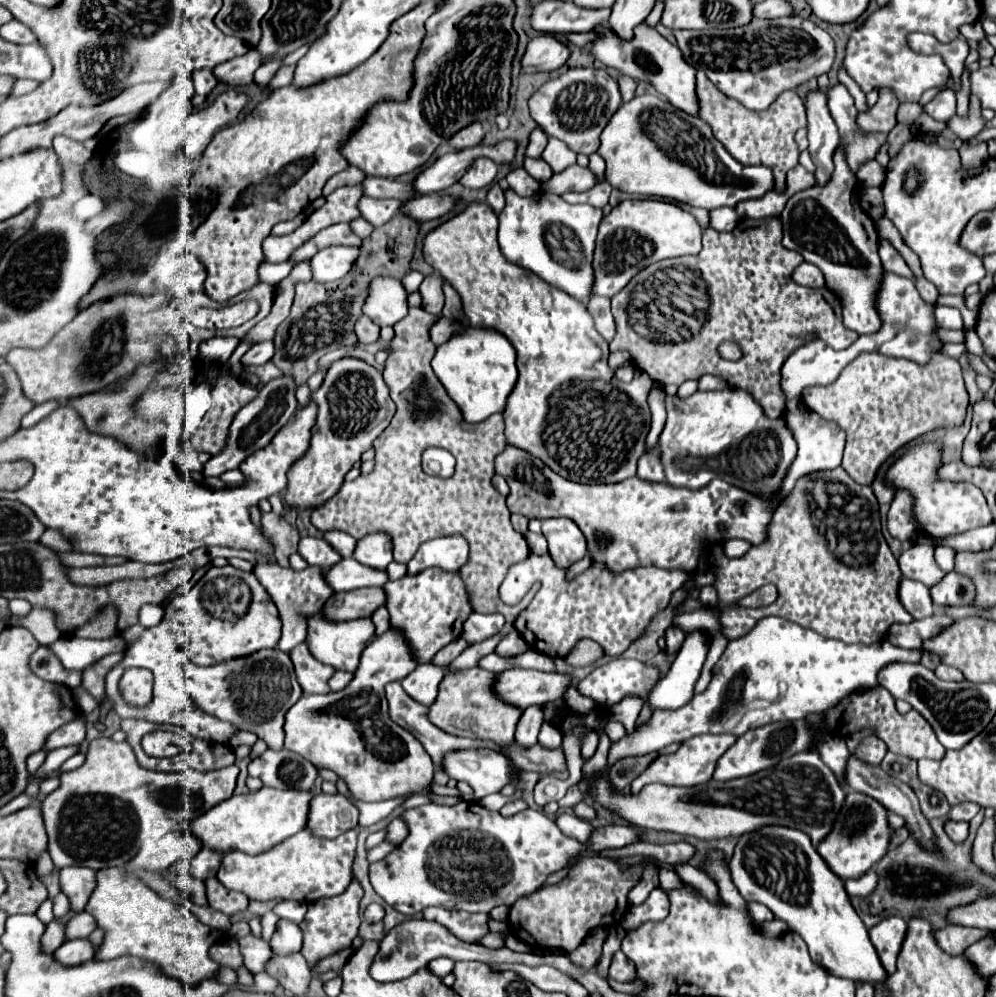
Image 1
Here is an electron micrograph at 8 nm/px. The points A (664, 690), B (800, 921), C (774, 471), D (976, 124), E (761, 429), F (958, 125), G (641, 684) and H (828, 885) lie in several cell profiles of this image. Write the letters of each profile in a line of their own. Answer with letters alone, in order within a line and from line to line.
A
B H
C E
D F
G

